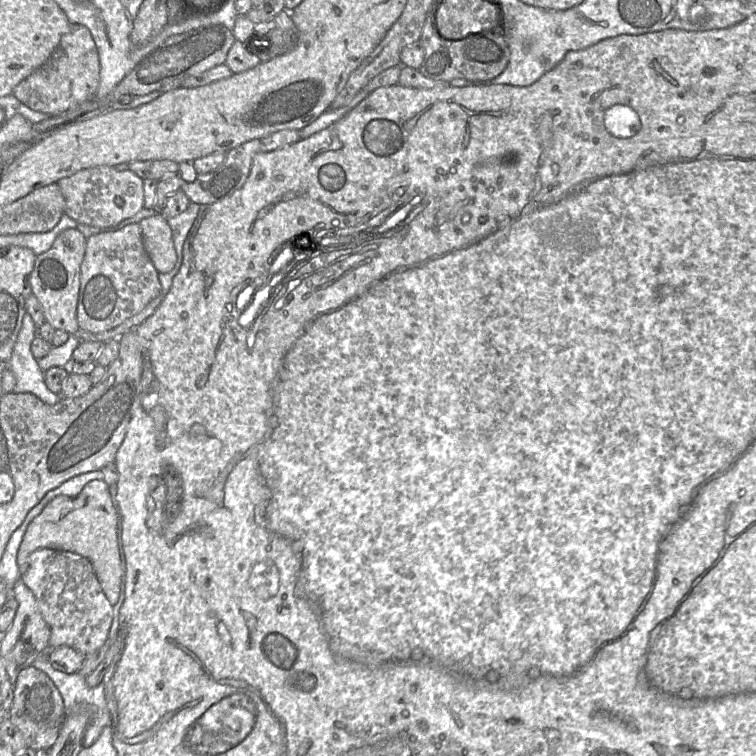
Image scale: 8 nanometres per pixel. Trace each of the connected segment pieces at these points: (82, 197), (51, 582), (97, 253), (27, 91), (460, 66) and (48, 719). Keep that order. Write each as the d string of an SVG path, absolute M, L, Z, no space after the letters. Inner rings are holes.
M110 166L83 169L59 180L58 185L65 199L65 213L77 223L102 228L114 226L134 216L144 207L143 179L129 169L118 171Z
M42 548L29 556L28 569L20 580L34 594L40 613L50 628L47 653L69 646L91 655L108 639L113 622L113 605L104 594L91 562L74 552Z
M139 223L86 239L77 305L80 330L97 334L113 329L139 313L160 293L158 272L145 250Z
M71 24L70 28L49 57L49 59L36 69L26 79L21 81L14 89L13 95L28 108L48 115L58 115L71 108L75 108L96 97L100 81L99 54L90 30L81 24Z
M436 6L428 16L420 37L424 48L424 59L418 69L421 74L448 82L454 79L486 81L497 77L505 70L510 59L510 50L503 36L503 28L498 26L492 31L471 34L463 39L448 40L439 34L435 17Z
M32 664L18 674L13 684L9 719L22 733L28 748L51 748L57 740L65 716L63 697L46 673Z

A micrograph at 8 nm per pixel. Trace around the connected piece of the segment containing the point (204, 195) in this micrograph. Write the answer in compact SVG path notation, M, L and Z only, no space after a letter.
M280 130L268 136L252 139L241 145L229 150L223 163L215 170L206 174L199 174L193 182L186 182L180 179L180 189L188 196L190 202L199 205L207 205L217 202L225 197L230 196L234 191L243 186L247 180L253 158L256 154L269 152L300 140L300 132L298 130Z

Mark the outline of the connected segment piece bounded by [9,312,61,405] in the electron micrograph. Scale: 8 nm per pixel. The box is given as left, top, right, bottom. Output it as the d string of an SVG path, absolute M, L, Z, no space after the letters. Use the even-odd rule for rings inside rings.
M25 313L22 327L15 342L9 369L13 372L16 383L14 393L31 393L47 405L57 404L61 397L51 392L44 381L44 372L31 352L31 344L37 336L31 315Z

